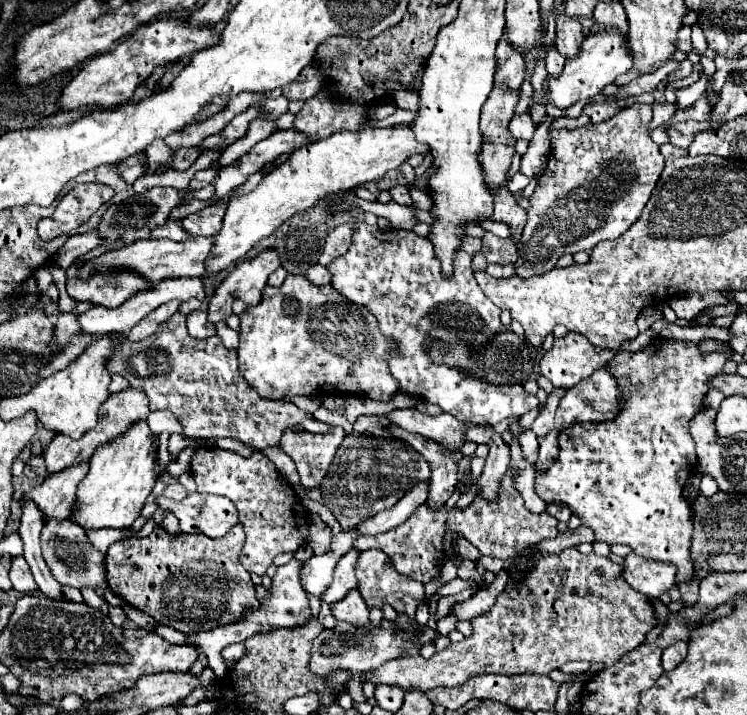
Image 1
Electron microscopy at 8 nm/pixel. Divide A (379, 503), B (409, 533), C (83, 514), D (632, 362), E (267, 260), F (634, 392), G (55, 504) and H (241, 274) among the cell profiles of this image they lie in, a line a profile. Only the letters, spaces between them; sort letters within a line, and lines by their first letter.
A
B
C
D F
E H
G

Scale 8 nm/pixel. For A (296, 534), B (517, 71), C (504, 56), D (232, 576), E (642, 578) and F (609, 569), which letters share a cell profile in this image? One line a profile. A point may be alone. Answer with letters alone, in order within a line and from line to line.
A
B C
D
E
F

